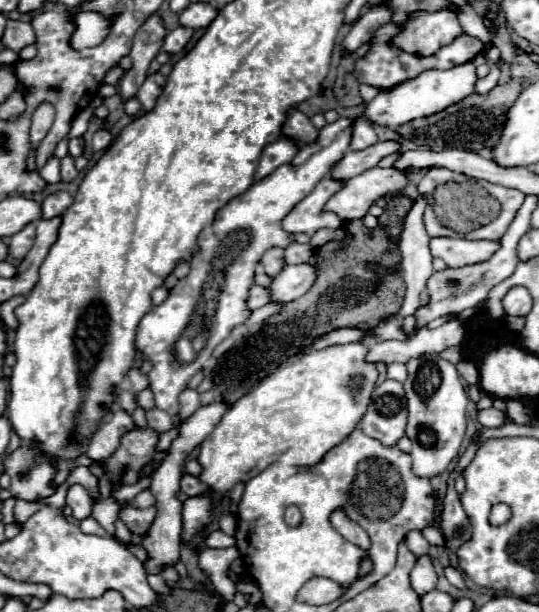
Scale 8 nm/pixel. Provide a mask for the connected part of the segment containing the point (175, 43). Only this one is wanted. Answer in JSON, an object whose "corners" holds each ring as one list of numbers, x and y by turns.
{"corners":[[186,26,174,28,174,30,168,32,166,38,164,38,164,50,166,50,168,54,178,54,178,52,182,52,184,46,188,44,188,40,192,38,192,34,194,34,192,28,186,28]]}

